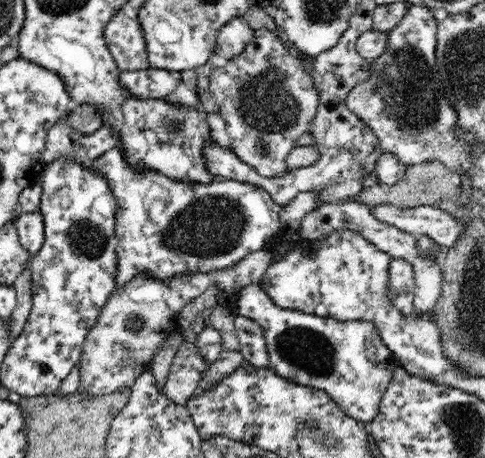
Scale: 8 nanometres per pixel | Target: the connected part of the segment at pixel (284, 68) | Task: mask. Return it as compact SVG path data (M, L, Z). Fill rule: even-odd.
M258 29L246 48L209 75L210 94L225 121L231 151L258 174L274 178L290 170L286 162L296 140L311 132L310 121L319 105L311 73L288 52L282 36L270 29Z

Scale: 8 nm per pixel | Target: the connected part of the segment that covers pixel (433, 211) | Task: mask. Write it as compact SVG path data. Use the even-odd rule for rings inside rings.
M378 204L368 206L368 209L376 219L415 237L428 235L445 249L454 246L466 228L460 219L456 219L456 215L436 207L398 208L392 204Z

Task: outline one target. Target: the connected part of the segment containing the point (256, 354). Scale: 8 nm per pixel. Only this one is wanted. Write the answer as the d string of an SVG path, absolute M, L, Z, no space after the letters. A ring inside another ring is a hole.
M240 314L234 319L236 336L243 358L255 368L271 369L266 341L262 327L255 321Z

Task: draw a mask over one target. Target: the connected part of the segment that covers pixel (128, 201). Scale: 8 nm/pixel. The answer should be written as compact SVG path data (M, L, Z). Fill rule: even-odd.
M118 146L88 165L106 180L117 200L117 288L122 288L138 274L164 281L184 272L208 273L230 268L251 252L264 249L268 240L281 228L279 214L283 206L276 204L266 190L253 184L224 178L208 184L176 181L152 169L136 169L126 161L125 152Z

